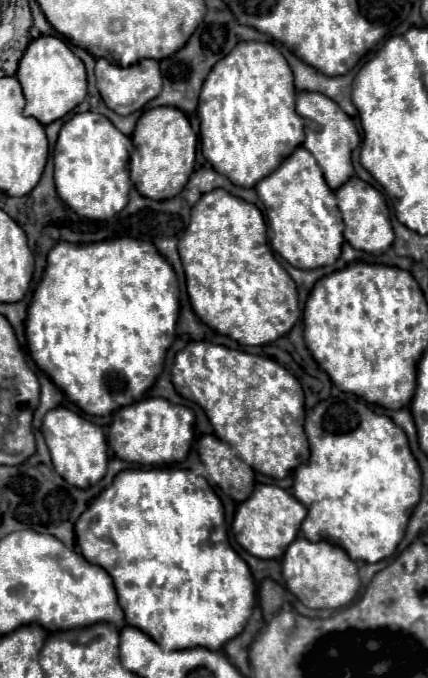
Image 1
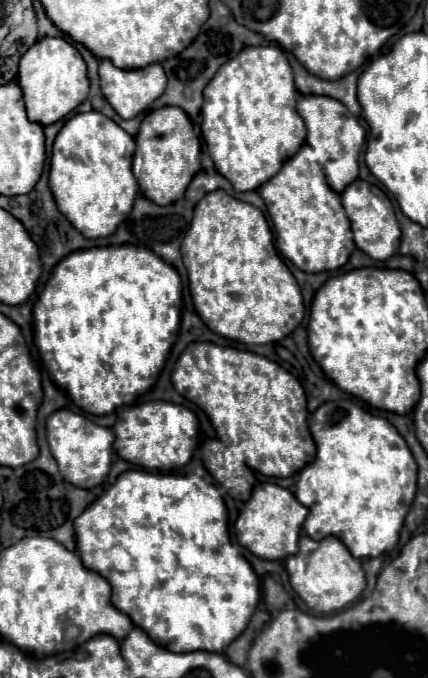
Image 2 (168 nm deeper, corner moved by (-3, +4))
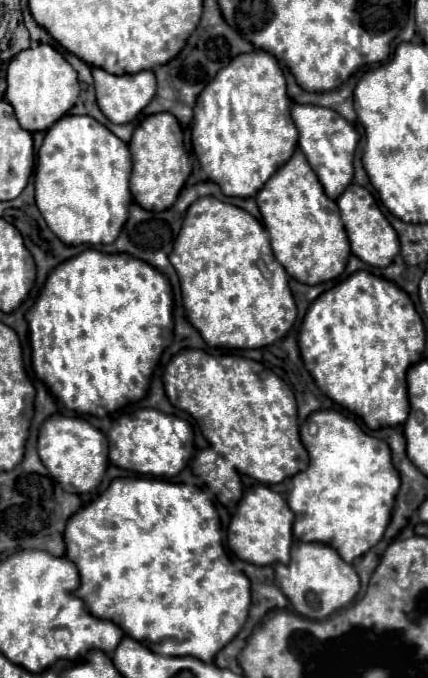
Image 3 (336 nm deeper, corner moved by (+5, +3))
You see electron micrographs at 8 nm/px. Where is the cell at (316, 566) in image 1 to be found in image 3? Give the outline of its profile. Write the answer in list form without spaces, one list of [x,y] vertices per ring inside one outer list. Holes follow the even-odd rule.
[[[293,542],[291,562],[277,564],[275,578],[293,608],[311,620],[323,620],[333,610],[349,604],[359,592],[359,576],[353,566],[341,560],[335,548],[321,542]]]

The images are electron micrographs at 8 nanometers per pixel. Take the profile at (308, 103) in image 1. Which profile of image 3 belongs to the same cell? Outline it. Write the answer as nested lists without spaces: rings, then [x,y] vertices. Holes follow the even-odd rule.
[[[293,104],[291,118],[299,130],[299,148],[307,156],[311,168],[319,176],[319,182],[325,188],[325,194],[333,200],[343,194],[343,190],[353,180],[353,152],[359,142],[359,136],[351,122],[331,108],[313,106],[313,104]]]

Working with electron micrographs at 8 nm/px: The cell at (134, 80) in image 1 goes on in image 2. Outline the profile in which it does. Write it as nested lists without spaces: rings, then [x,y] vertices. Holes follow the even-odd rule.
[[[105,59],[105,61],[99,61],[99,77],[101,77],[101,91],[103,91],[105,99],[111,103],[111,107],[123,119],[133,119],[141,111],[145,111],[163,93],[165,83],[167,83],[165,71],[163,71],[163,67],[159,63],[147,65],[143,69],[123,71],[123,69],[117,69],[111,61]]]

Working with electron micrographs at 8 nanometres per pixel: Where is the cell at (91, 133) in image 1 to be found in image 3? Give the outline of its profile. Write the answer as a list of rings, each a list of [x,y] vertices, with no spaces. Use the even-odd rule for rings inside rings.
[[[63,116],[49,130],[37,154],[35,202],[47,226],[67,246],[111,244],[119,236],[129,204],[131,154],[123,140],[91,116]]]

